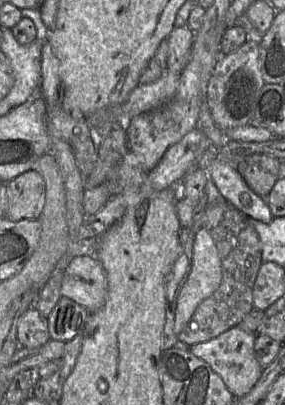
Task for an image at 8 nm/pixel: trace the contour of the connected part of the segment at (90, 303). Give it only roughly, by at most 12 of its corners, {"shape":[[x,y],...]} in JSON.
{"shape":[[94,255],[73,256],[60,293],[88,309],[107,297]]}

